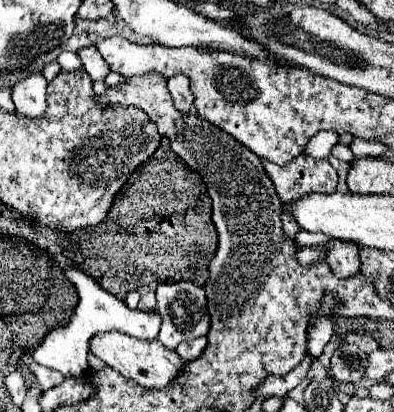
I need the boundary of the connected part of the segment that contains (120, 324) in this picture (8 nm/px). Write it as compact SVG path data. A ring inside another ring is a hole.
M79 265L63 267L63 273L75 285L77 295L79 295L79 303L77 303L77 307L75 307L75 311L69 319L69 325L51 329L41 339L41 343L35 347L33 359L37 363L41 363L45 367L51 367L51 369L57 369L65 377L81 377L87 371L87 365L79 365L79 359L87 357L89 339L95 333L121 331L121 333L127 333L127 335L137 337L137 339L157 339L157 333L159 333L159 327L161 327L161 317L159 317L157 311L155 313L145 313L141 309L129 309L115 295L101 289L101 285L93 277L89 277L85 271L81 271Z

